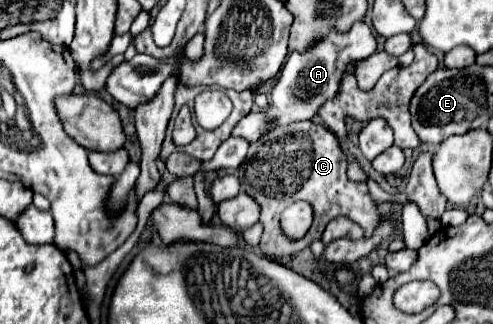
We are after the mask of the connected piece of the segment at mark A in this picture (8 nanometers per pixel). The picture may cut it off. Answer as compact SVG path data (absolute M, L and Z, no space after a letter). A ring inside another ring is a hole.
M357 21L347 35L331 33L327 39L315 43L313 49L309 49L307 53L291 53L281 71L279 81L273 87L269 109L263 111L261 115L245 115L233 127L231 135L245 137L247 141L255 141L267 131L263 127L263 121L267 121L269 117L275 117L277 125L313 119L317 115L317 107L325 99L331 99L335 95L335 91L339 87L339 79L341 79L341 75L345 75L349 63L357 61L357 59L365 59L365 57L373 55L375 51L377 51L377 39L375 39L373 31L369 29L369 25L365 21Z

